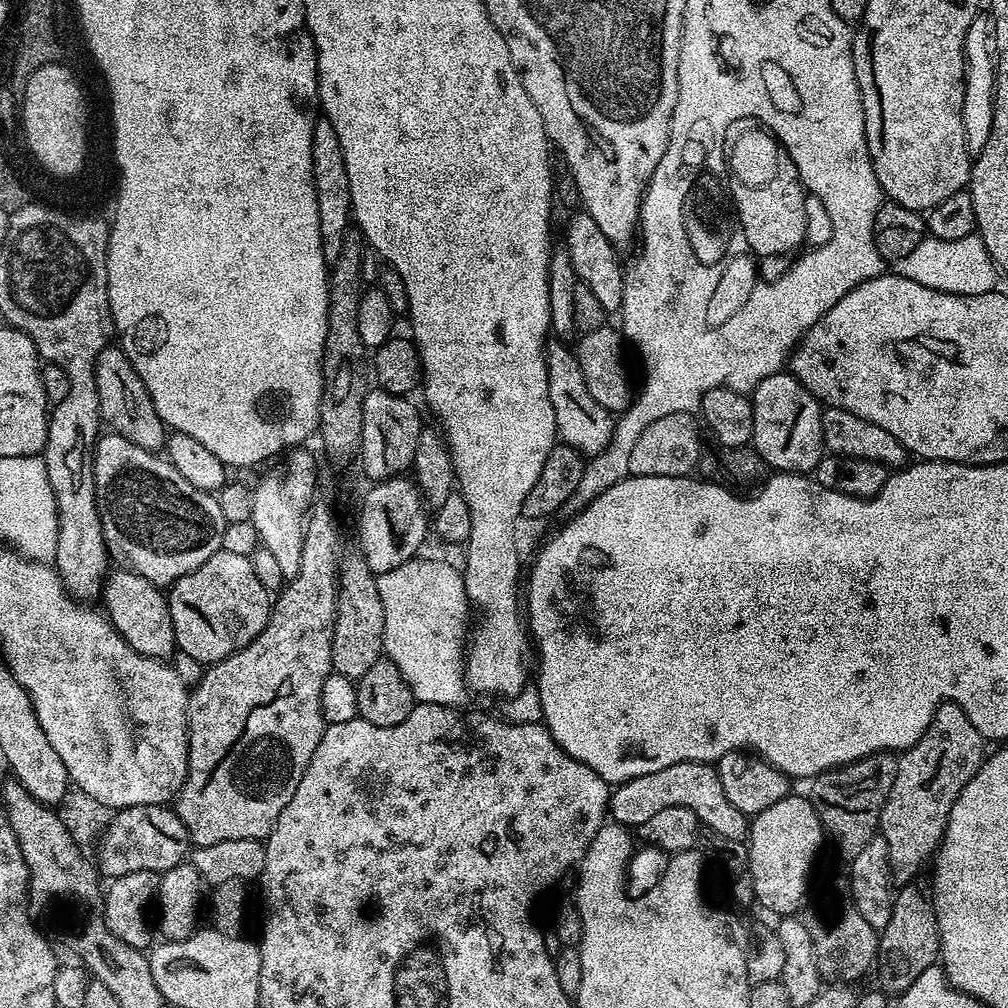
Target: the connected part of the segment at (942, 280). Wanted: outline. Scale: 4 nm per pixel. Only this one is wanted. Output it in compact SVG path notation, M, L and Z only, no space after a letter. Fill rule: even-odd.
M973 234L954 241L933 238L924 239L906 258L895 261L894 272L897 276L910 278L918 286L926 286L935 292L949 292L955 296L986 294L997 287L998 267L992 256L981 242L979 235Z

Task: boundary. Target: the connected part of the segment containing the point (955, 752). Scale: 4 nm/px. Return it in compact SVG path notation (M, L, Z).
M945 702L936 708L930 726L926 726L922 738L918 738L918 742L914 742L914 746L905 748L899 753L894 774L894 786L890 786L890 794L880 811L878 829L879 835L884 837L886 846L890 850L892 879L897 885L911 885L915 881L912 879L915 878L916 871L927 860L929 863L930 857L940 847L950 818L950 810L954 806L958 794L962 794L966 782L970 782L970 778L974 778L974 774L986 759L984 747L986 747L984 735L976 729L974 722L970 722L968 715L955 702Z

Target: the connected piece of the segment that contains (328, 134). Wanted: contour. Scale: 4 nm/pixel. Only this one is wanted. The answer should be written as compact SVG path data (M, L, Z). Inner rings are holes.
M326 118L317 119L312 135L312 181L318 198L318 222L322 234L325 261L335 262L340 258L342 242L350 227L352 199L350 178L346 174L346 162L342 158L342 142L334 134L334 126Z

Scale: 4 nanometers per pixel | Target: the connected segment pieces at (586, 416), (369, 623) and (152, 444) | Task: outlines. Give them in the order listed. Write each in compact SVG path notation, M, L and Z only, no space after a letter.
M556 338L553 341L546 348L546 363L550 406L554 406L557 437L585 457L597 456L612 437L613 413L607 412L598 402L594 402L590 390L586 390L586 378L582 378L582 366L578 366L575 351L569 345L567 348L563 339Z
M353 554L341 563L336 594L336 621L332 639L332 671L346 674L346 678L357 681L378 659L383 646L383 608L379 598L377 577L366 566L364 557Z
M119 346L103 348L96 359L94 382L98 386L98 406L100 419L111 431L122 438L142 446L146 450L159 453L166 444L166 425L160 419L158 410L130 358Z

